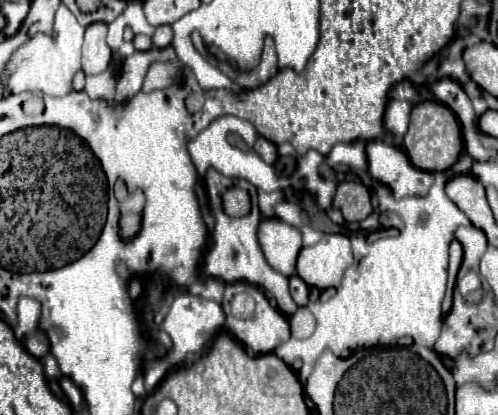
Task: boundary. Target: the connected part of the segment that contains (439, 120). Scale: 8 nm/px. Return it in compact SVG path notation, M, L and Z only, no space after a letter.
M422 102L414 106L410 116L410 126L404 136L404 146L410 162L418 170L426 170L426 172L448 170L462 152L462 130L456 114L440 102Z

